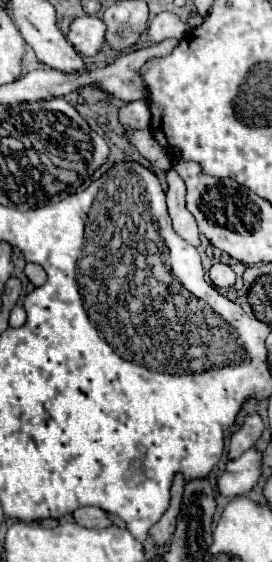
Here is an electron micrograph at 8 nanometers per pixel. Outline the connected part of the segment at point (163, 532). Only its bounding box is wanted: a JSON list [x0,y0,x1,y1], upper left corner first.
[149,474,185,546]

